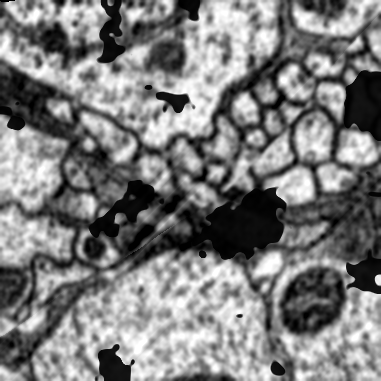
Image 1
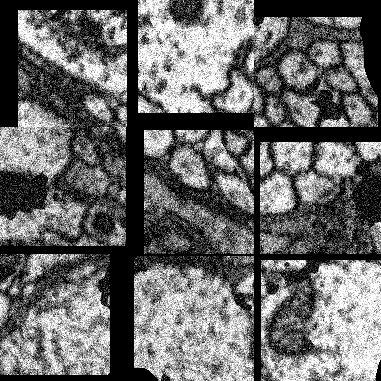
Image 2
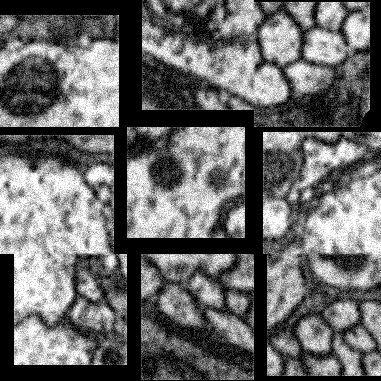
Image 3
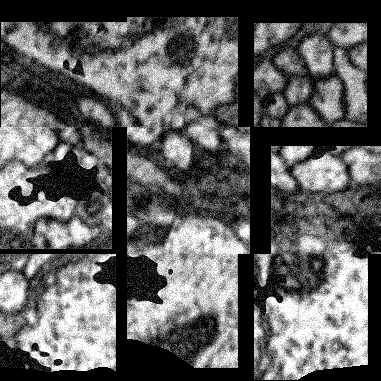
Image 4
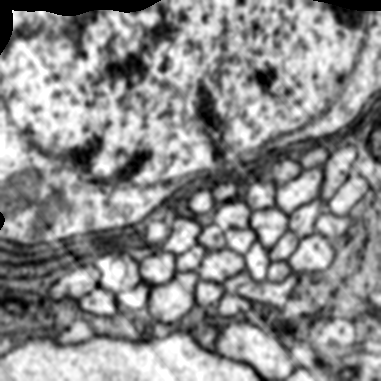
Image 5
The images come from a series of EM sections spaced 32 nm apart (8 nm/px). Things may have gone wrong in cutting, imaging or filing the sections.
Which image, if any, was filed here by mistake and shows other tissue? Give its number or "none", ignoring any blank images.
5

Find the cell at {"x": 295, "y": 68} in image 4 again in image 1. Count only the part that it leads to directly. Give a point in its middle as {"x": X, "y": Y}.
{"x": 266, "y": 93}

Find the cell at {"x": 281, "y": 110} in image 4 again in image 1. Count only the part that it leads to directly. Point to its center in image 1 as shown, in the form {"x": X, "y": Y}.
{"x": 258, "y": 139}

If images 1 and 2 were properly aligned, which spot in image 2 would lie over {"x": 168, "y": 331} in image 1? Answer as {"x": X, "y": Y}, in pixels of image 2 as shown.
{"x": 152, "y": 345}

